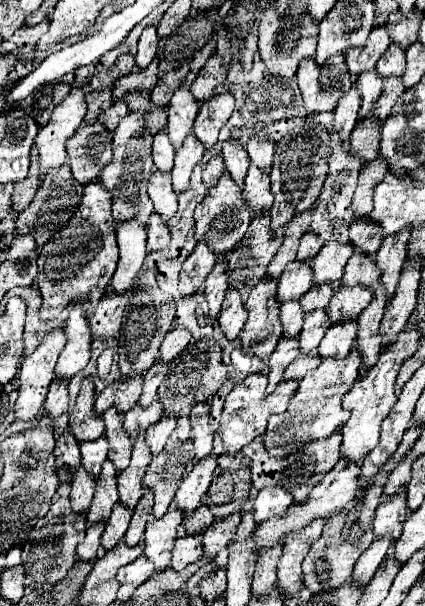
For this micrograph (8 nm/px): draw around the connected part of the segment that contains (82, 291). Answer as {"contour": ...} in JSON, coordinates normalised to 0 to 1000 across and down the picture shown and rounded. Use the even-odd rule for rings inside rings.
{"contour":[[[212,300],[198,307],[198,323],[160,363],[160,370],[122,389],[89,419],[89,475],[99,485],[94,525],[122,528],[146,518],[165,502],[193,502],[226,508],[264,462],[278,432],[278,403],[268,386],[268,363],[259,353],[259,320],[235,300]]]}

